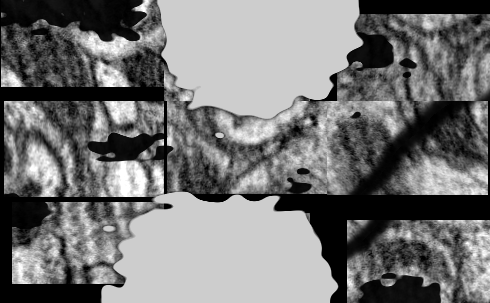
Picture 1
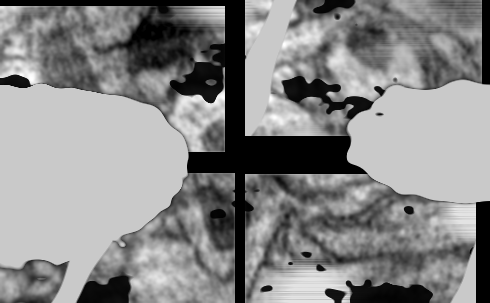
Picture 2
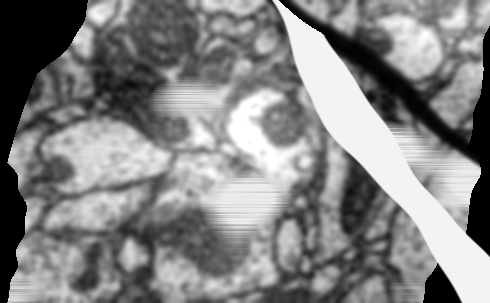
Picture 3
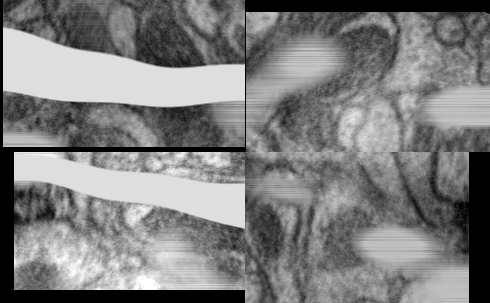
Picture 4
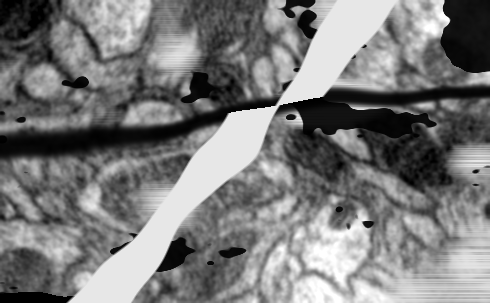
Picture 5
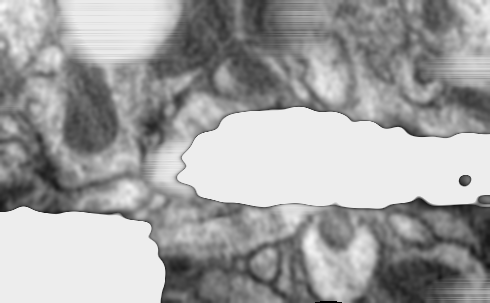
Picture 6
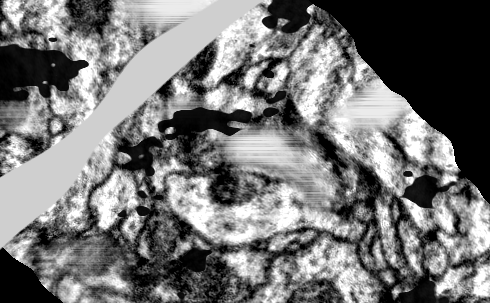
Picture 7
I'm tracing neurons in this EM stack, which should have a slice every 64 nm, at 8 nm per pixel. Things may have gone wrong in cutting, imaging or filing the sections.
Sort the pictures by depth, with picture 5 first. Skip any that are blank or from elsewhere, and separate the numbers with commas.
5, 4, 1, 3, 6, 2, 7

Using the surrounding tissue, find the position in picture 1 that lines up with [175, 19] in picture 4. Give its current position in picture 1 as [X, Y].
[67, 138]

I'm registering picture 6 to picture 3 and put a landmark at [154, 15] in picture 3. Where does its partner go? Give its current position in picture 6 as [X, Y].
[285, 5]

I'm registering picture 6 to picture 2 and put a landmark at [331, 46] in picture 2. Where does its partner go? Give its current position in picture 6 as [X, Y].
[305, 226]

